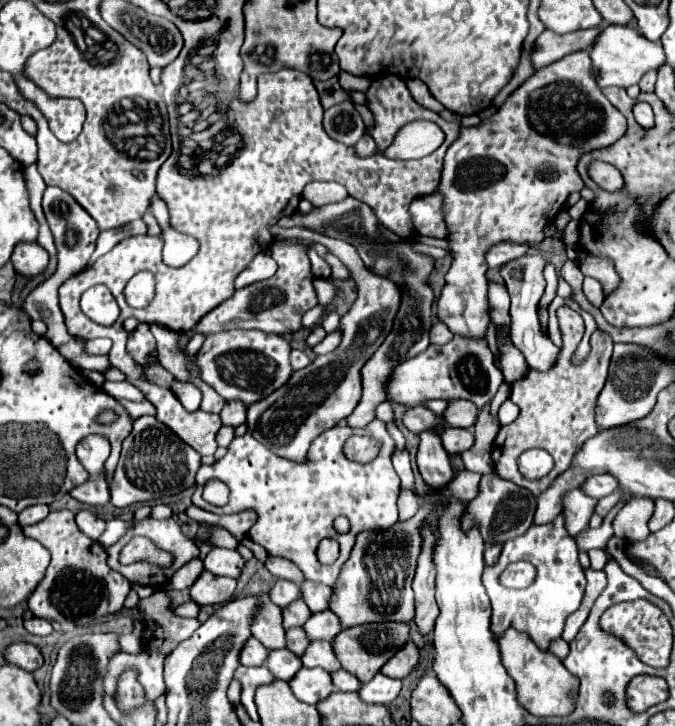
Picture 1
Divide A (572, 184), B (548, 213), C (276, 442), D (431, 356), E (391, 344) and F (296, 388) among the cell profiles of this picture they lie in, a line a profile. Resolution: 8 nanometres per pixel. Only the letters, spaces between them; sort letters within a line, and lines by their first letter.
A B
C F
D
E

